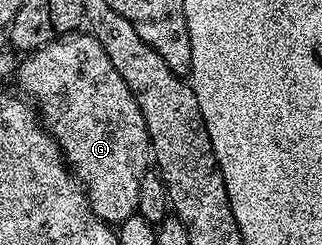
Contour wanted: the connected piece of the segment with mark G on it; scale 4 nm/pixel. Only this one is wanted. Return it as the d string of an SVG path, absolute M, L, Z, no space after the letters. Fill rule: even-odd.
M91 34L81 35L62 36L30 51L17 68L16 87L35 105L49 135L61 148L66 165L85 189L89 209L106 224L117 226L137 211L139 182L143 182L143 174L151 164L149 131L127 82L123 82L119 70L111 66L107 50L103 50Z

